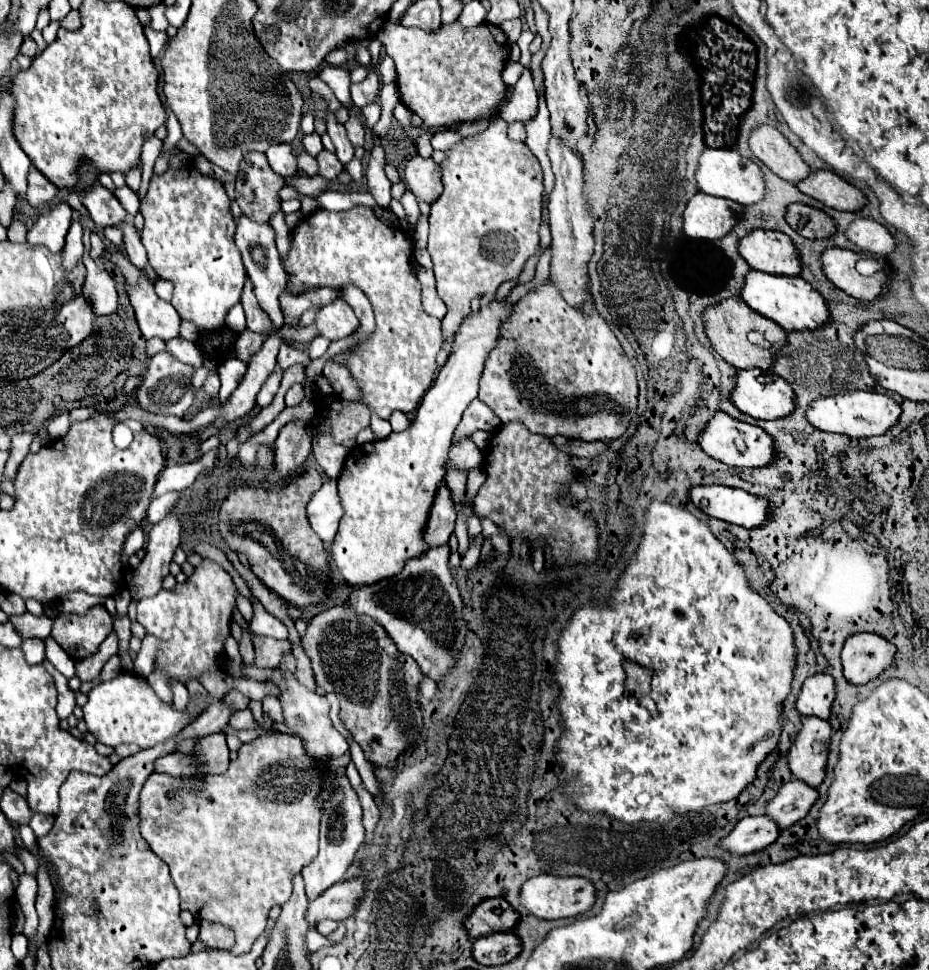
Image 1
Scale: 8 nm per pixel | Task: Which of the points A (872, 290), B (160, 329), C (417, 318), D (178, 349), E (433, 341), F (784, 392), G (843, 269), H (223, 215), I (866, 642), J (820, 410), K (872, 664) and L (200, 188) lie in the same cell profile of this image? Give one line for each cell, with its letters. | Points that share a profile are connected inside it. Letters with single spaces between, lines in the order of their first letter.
A G
B
C E
D
F
H L
I K
J

